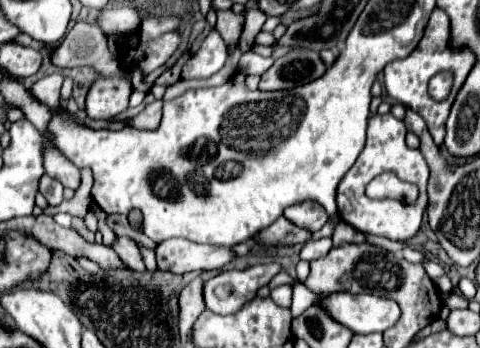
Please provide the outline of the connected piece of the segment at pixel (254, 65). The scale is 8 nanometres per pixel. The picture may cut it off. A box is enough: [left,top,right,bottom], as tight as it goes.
[239,52,273,74]

